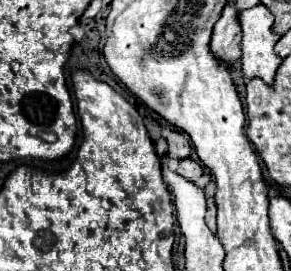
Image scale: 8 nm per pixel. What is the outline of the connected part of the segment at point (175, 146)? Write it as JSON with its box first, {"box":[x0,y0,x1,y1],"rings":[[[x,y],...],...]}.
{"box":[168,132,192,158],"rings":[[[168,132],[168,156],[170,158],[184,158],[190,156],[192,148],[190,148],[190,140],[186,134],[182,132]]]}

